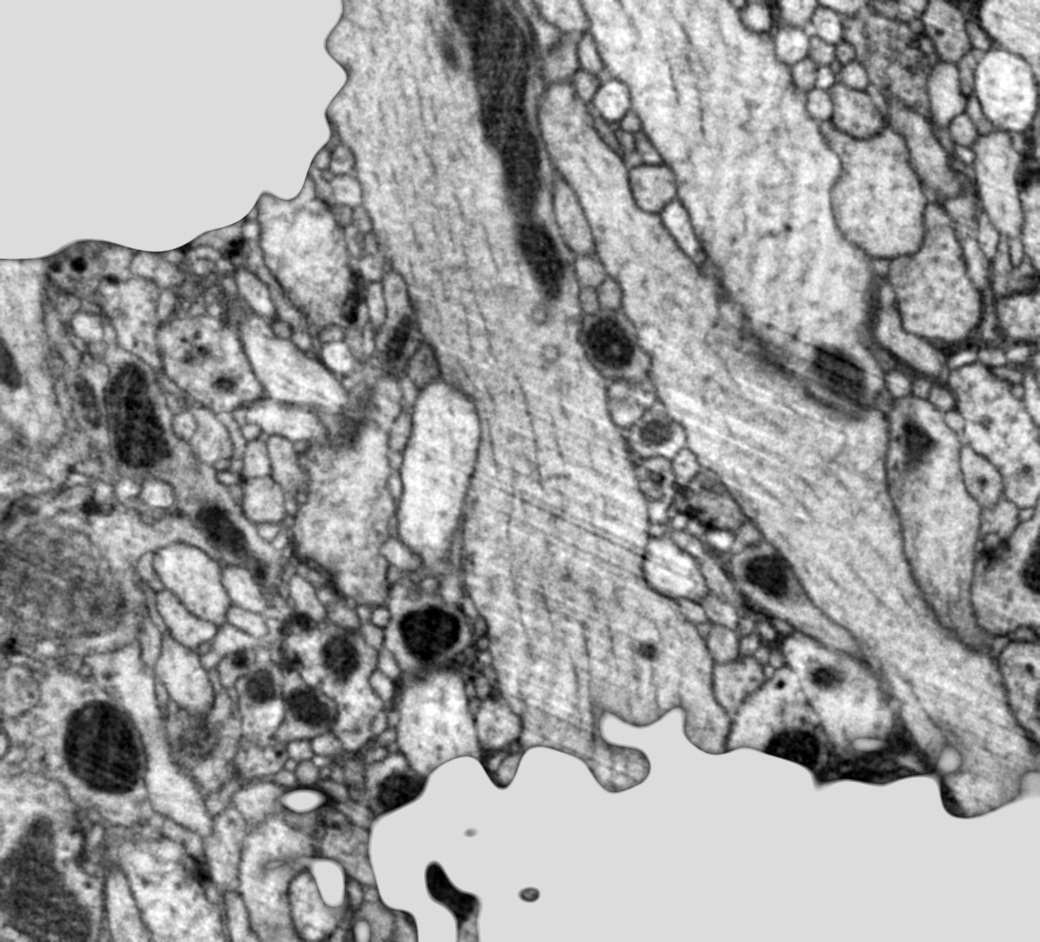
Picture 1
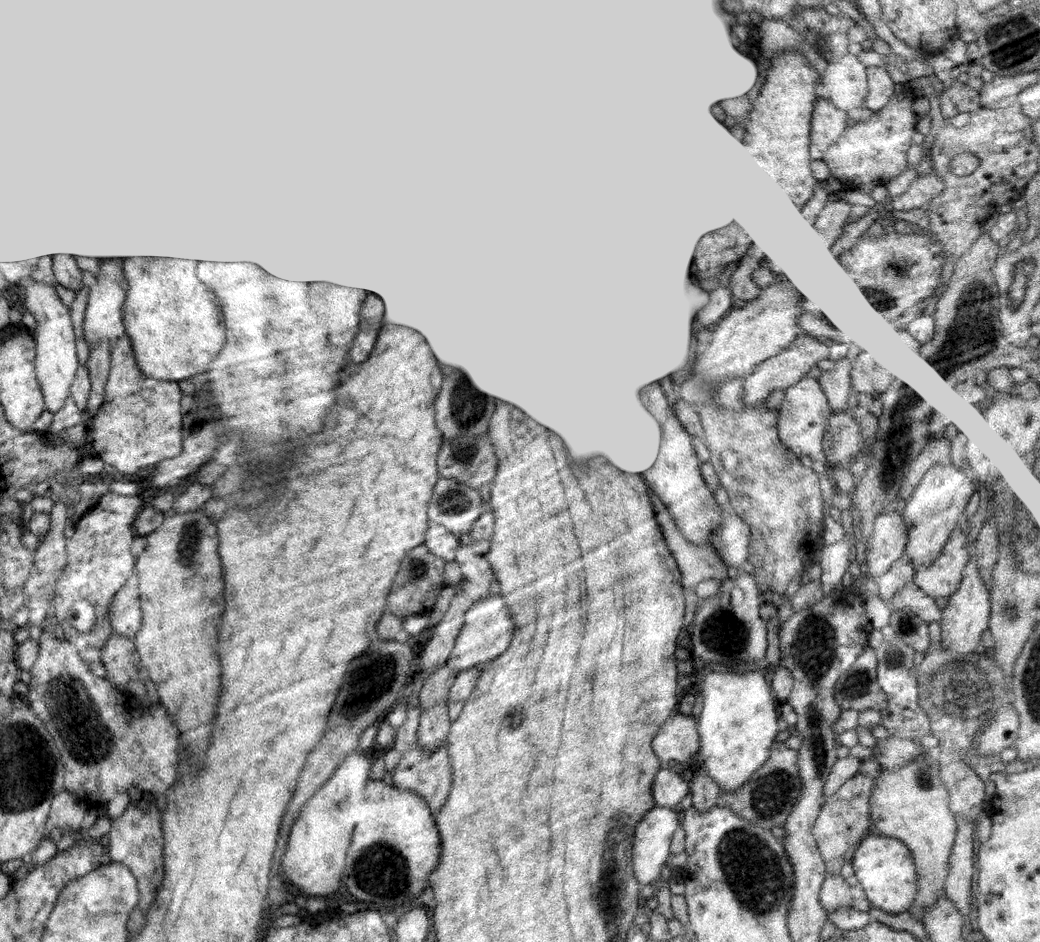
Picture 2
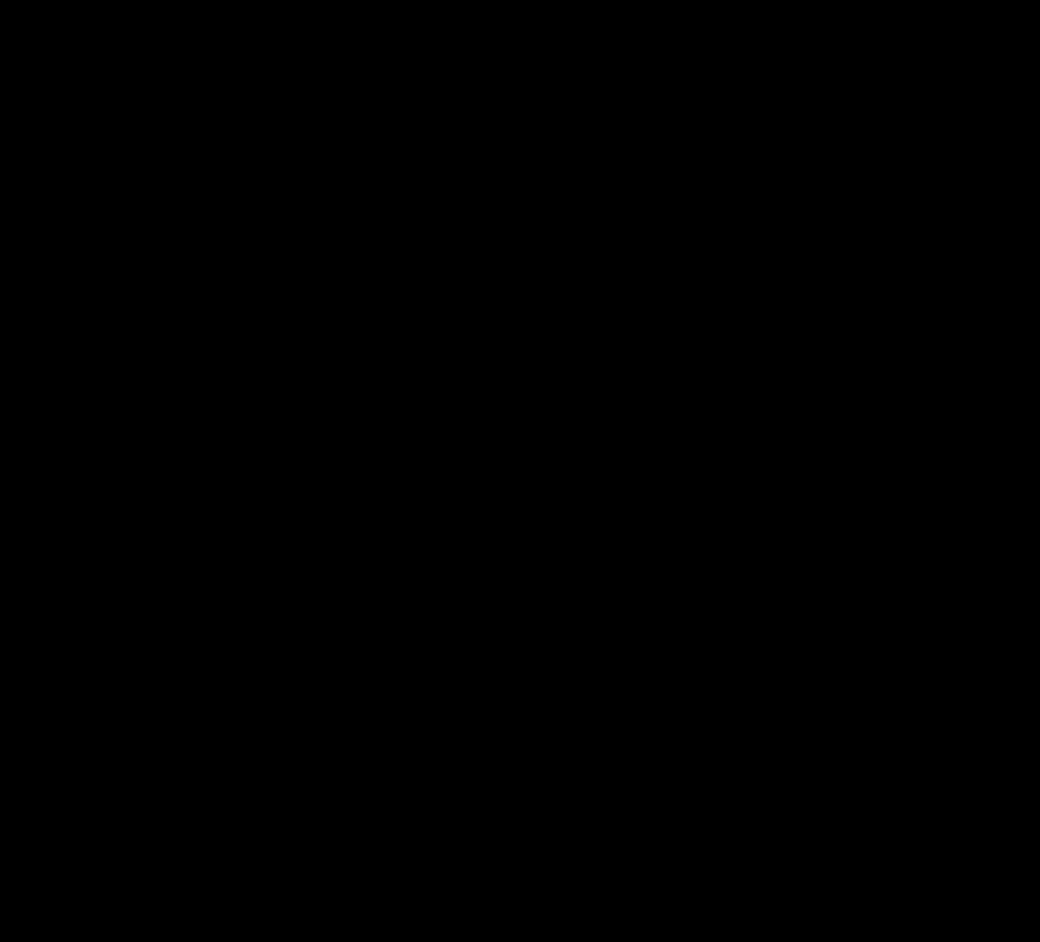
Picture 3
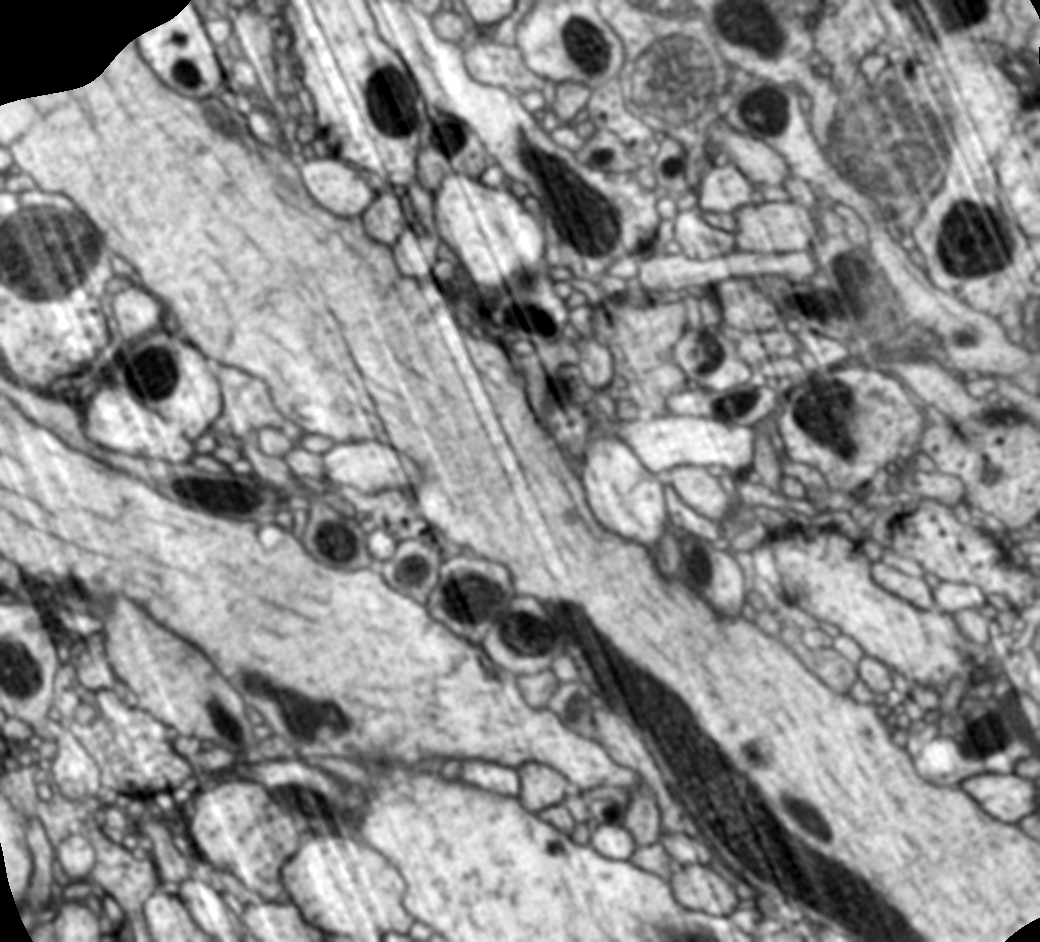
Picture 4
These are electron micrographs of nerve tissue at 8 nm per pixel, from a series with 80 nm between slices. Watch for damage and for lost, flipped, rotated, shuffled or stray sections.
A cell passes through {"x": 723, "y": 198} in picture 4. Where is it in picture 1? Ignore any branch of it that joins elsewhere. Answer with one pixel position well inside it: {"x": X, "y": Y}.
{"x": 192, "y": 631}

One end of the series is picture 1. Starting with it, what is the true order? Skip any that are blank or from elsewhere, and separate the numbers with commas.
1, 2, 4

